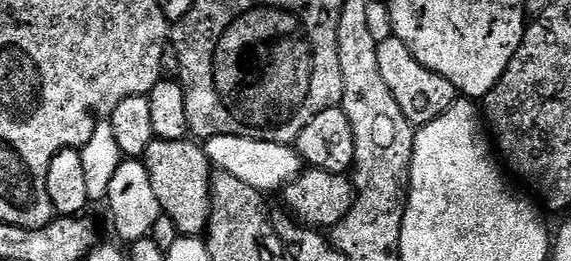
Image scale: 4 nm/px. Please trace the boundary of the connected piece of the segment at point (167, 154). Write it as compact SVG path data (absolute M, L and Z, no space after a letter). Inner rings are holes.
M156 138L148 146L144 163L152 178L152 190L156 190L156 202L162 207L162 215L176 222L179 237L201 237L206 231L206 223L210 217L210 178L212 175L212 165L205 151L190 138L185 140Z

